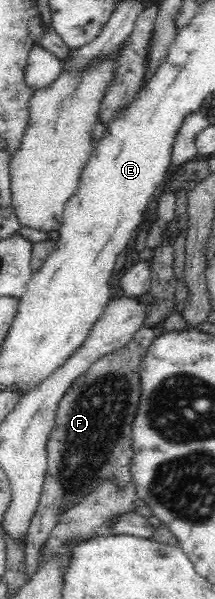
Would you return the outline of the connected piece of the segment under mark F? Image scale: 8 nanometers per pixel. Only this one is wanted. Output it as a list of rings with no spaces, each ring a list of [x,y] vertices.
[[[140,328],[127,344],[103,355],[94,361],[88,370],[76,379],[60,401],[55,417],[55,427],[49,436],[47,444],[47,470],[43,481],[42,496],[36,515],[32,517],[25,550],[25,578],[30,576],[40,567],[41,556],[44,555],[44,543],[59,523],[62,513],[69,511],[74,504],[90,496],[100,483],[106,479],[114,479],[117,487],[128,487],[133,483],[129,470],[129,463],[133,456],[132,421],[140,399],[139,367],[148,352],[150,345],[157,339],[152,328]]]

